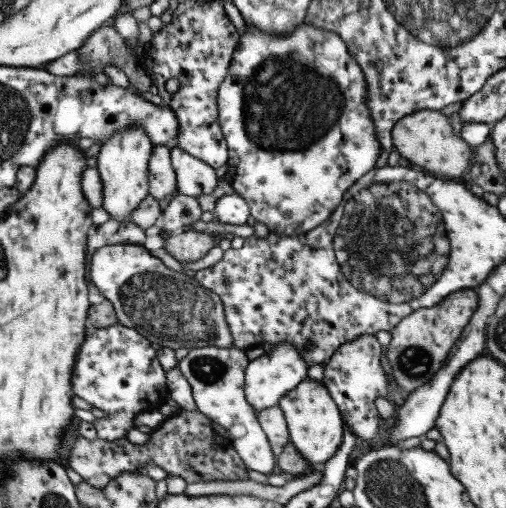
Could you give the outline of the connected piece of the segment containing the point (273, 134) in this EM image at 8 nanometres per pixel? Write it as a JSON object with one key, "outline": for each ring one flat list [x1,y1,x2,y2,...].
{"outline":[[305,23,299,24,291,34,263,34,257,28,245,24,245,32,241,32,241,35,238,36,237,44,231,52,227,74,218,86,216,121,225,139,227,149,228,171,223,179,231,185,233,194,240,196,248,204,253,220,265,224,269,232,290,237,307,232,329,218,331,211,341,203,341,198,346,196,346,190,365,172,373,169,377,163,377,156,380,156,381,145,377,140,374,124,365,101,366,82,363,71,337,34,315,28,315,26,307,26]]}

